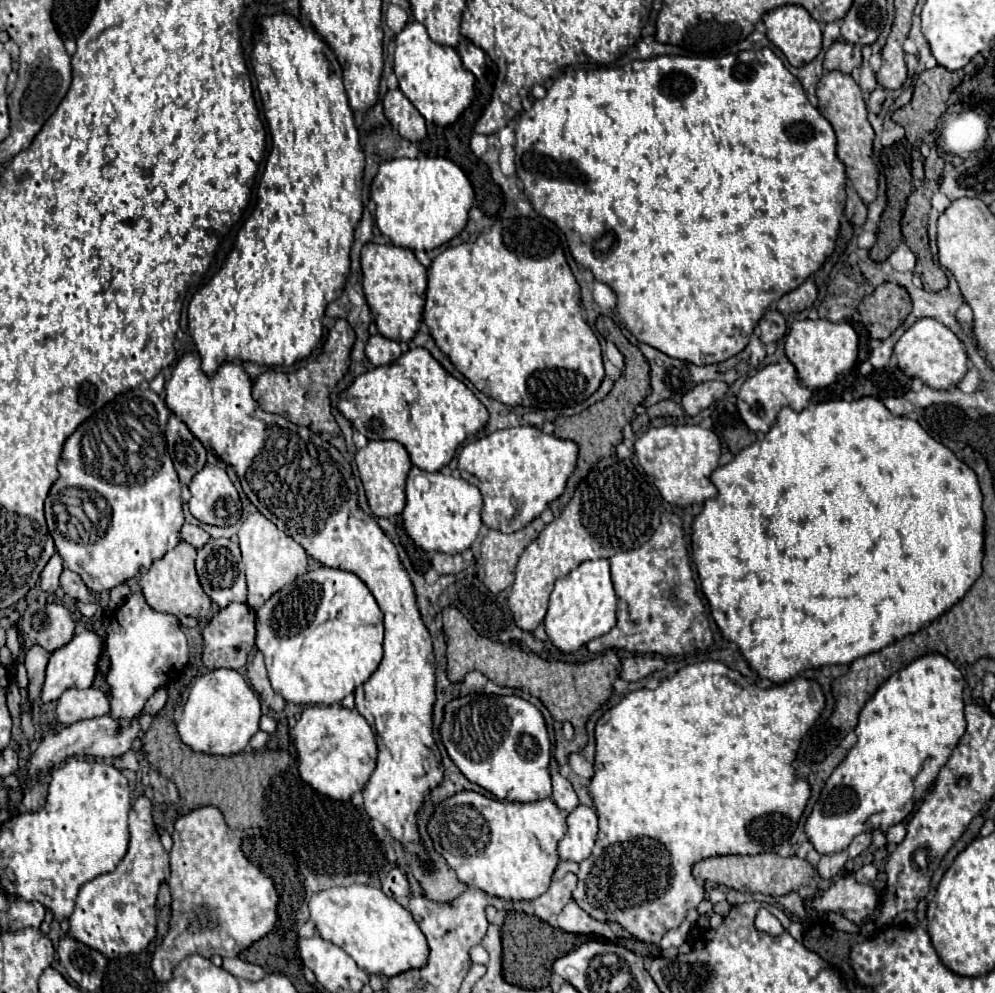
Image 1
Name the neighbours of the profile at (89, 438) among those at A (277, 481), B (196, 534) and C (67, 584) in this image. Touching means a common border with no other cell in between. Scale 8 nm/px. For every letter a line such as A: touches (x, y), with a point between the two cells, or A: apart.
A: touches (166, 403)
B: touches (180, 530)
C: touches (80, 577)

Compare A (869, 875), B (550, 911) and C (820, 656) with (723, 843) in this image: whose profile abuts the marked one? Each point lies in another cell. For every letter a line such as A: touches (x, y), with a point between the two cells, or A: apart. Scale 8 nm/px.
A: apart
B: touches (575, 887)
C: touches (788, 680)

